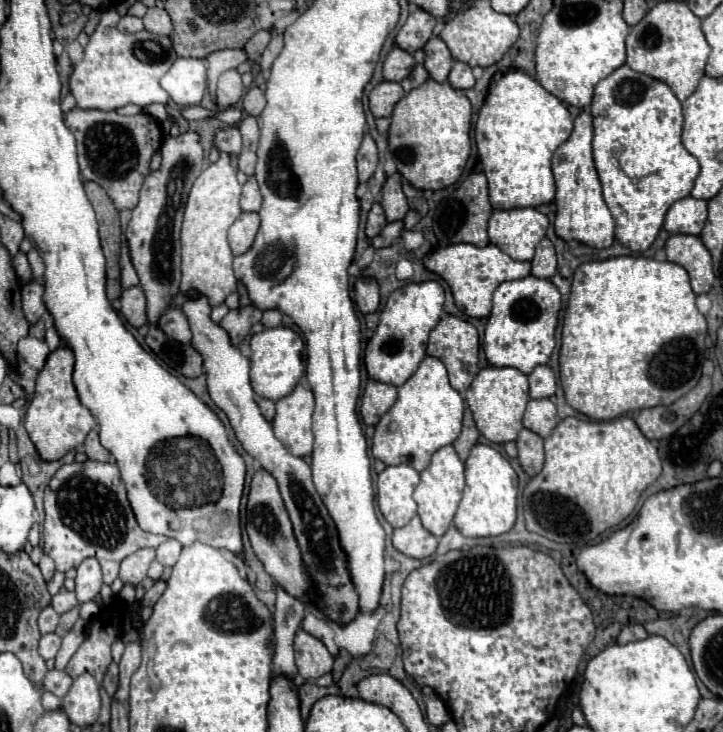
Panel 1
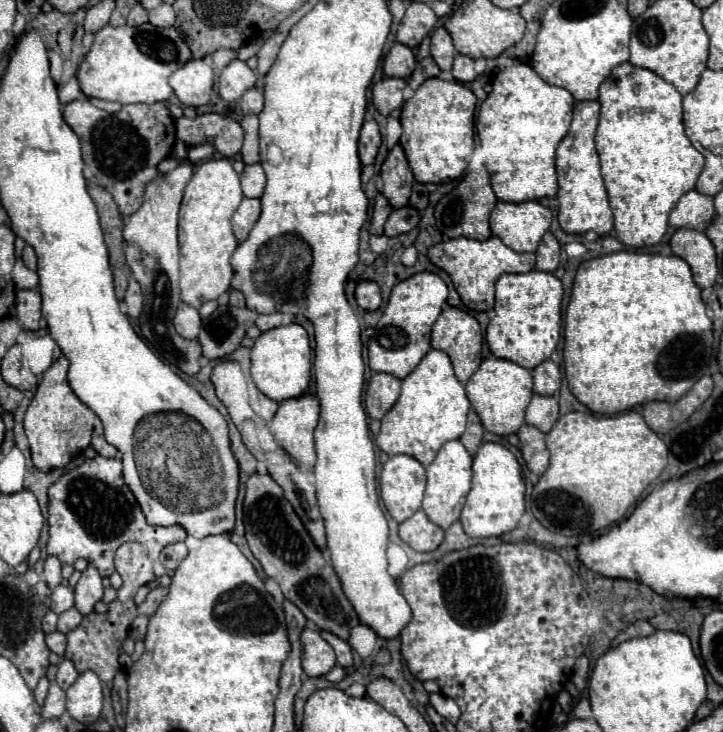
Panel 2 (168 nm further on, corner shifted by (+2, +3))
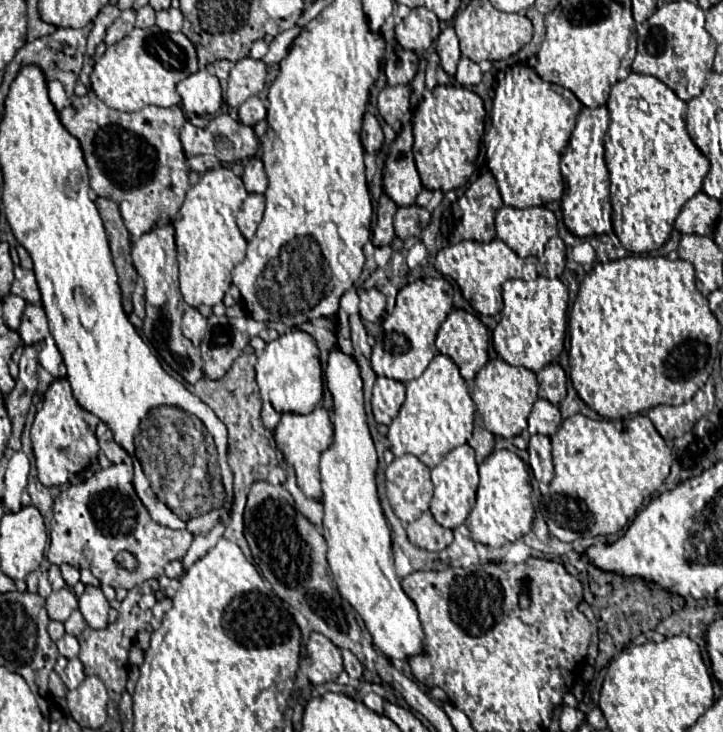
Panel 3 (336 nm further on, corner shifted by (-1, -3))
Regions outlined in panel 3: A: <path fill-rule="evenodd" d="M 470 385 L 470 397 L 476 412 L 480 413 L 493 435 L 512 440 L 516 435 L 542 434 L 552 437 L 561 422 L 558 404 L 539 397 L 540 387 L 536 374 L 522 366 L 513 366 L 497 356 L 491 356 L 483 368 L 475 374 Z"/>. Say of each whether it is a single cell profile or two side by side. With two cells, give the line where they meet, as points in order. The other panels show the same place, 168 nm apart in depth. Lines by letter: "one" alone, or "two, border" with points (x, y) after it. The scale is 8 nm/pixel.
A: two, border (539, 397), (532, 404), (528, 414), (527, 432)

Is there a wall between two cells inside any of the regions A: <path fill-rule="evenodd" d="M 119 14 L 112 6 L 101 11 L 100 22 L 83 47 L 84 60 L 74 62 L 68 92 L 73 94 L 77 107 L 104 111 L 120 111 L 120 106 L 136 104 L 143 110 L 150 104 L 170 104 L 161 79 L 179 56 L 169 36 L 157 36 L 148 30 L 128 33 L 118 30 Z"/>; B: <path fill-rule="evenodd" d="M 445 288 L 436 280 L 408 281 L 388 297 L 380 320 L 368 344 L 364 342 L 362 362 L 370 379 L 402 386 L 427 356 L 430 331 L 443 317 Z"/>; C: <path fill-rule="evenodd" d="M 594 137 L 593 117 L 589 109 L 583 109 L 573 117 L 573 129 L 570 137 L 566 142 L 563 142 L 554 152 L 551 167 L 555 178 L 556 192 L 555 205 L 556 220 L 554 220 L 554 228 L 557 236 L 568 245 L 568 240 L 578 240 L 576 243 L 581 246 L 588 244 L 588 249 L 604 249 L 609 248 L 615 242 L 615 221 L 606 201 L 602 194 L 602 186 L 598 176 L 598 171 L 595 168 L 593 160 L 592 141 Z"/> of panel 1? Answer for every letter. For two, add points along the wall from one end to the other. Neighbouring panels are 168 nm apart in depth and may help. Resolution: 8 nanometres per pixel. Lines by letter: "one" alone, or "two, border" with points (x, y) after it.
A: one
B: one
C: one

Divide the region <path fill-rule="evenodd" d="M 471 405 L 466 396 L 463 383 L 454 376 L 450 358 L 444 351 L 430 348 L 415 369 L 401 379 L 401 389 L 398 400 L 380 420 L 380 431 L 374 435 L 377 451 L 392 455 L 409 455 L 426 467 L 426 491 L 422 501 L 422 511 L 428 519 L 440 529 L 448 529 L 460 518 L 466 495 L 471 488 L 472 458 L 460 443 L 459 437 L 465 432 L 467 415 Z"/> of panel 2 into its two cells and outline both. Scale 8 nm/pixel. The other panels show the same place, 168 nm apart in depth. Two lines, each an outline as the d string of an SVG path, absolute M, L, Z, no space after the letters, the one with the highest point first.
M430 348L415 369L401 379L401 389L398 400L380 420L380 431L374 435L377 451L392 455L409 455L424 467L430 465L444 443L459 440L467 426L467 415L471 405L466 396L463 383L454 376L450 358L444 351Z
M460 440L448 441L440 447L436 458L426 466L426 491L422 501L422 511L440 529L448 529L460 518L466 495L471 488L472 458Z

